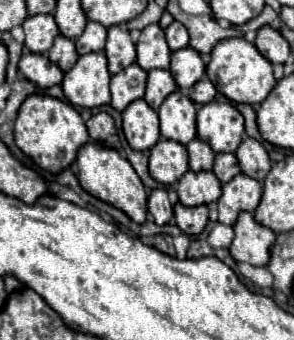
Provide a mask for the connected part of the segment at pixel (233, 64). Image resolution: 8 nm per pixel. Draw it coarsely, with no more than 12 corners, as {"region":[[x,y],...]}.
{"region":[[244,37],[224,39],[206,67],[234,103],[262,103],[272,63]]}

